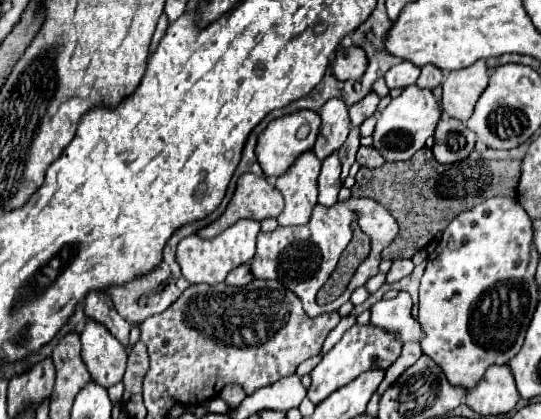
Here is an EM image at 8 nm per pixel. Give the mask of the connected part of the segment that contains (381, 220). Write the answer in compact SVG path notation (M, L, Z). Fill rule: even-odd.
M348 198L346 202L336 202L330 208L316 204L314 214L306 226L280 226L274 232L260 232L258 248L256 248L254 258L250 260L250 266L252 266L252 274L256 278L278 280L286 288L294 290L294 294L298 294L298 298L302 300L306 314L310 318L316 318L324 312L338 310L344 302L350 300L352 290L356 290L358 286L364 286L372 276L378 274L378 264L382 260L380 252L396 238L396 234L398 234L396 220L390 216L390 212L384 206L380 206L378 202L374 202L370 198ZM354 226L358 226L364 234L368 234L372 238L372 252L358 266L358 270L352 276L344 294L338 300L334 300L326 306L320 306L320 304L316 304L316 294L324 286L324 282L330 278L330 274L334 272L334 268L340 260L340 254L352 240Z

